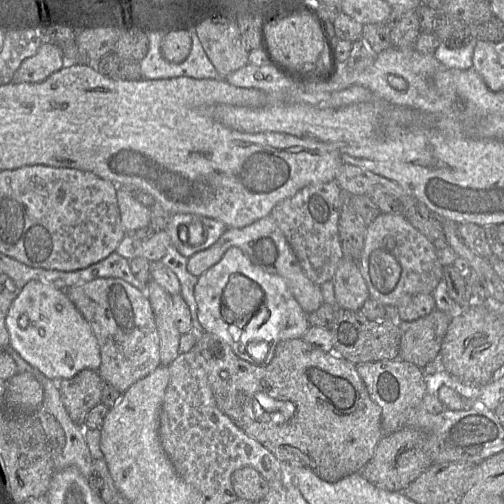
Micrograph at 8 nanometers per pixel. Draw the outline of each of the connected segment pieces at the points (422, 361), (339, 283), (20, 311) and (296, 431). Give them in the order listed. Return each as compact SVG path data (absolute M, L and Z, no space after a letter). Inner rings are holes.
M435 309L425 317L411 322L399 322L401 334L398 359L420 369L439 355L451 317Z
M342 258L333 277L336 306L359 311L369 298L367 284L360 272L358 261Z
M37 280L27 282L12 301L5 323L10 348L50 380L69 379L84 369L99 370L98 341L65 290Z
M203 332L199 336L196 345L198 345L198 351L206 361L206 372L208 375L208 381L211 386L217 407L219 410L228 416L240 429L242 429L248 436L252 437L266 449L268 449L282 464L284 465L299 465L313 471L319 478L326 482L334 483L340 479L349 476L354 473L360 473L362 469L367 465L375 453L375 449L382 439L383 431L381 427L381 408L376 404L365 387L364 382L356 371L356 365L352 364L348 360L335 354L334 352L324 352L307 342L302 338L283 340L278 342L274 350L269 348L268 357L265 362L260 360L260 364L249 363L240 357L238 357L232 350L232 348L225 343L219 337ZM271 401L289 401L293 404L292 416L283 423L273 422L260 422L259 415L256 413L255 408L259 410L261 407L267 408L266 403Z

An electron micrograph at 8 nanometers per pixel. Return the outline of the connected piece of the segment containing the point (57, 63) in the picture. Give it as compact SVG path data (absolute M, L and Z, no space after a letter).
M46 39L33 56L21 63L11 82L42 82L63 66L62 49L56 43Z

